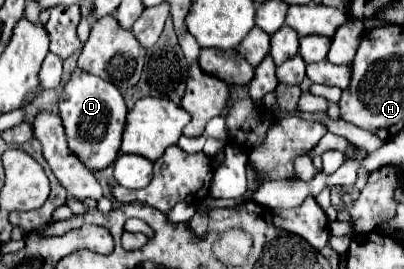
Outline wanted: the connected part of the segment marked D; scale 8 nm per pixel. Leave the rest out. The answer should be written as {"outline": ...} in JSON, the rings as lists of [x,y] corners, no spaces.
{"outline":[[[75,67],[69,81],[63,87],[63,95],[59,99],[59,115],[63,119],[65,133],[69,137],[71,151],[95,173],[109,167],[117,151],[121,147],[121,133],[125,127],[127,107],[123,95],[113,83],[103,81],[97,75],[89,75]]]}

